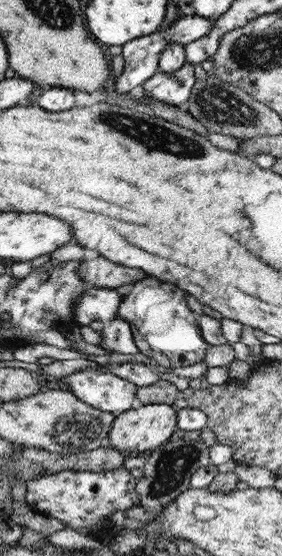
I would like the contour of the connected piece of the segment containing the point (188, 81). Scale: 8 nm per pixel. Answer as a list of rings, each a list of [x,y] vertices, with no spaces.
[[[185,62],[174,72],[157,70],[141,84],[143,94],[166,105],[185,103],[196,80],[193,67],[194,65]]]

